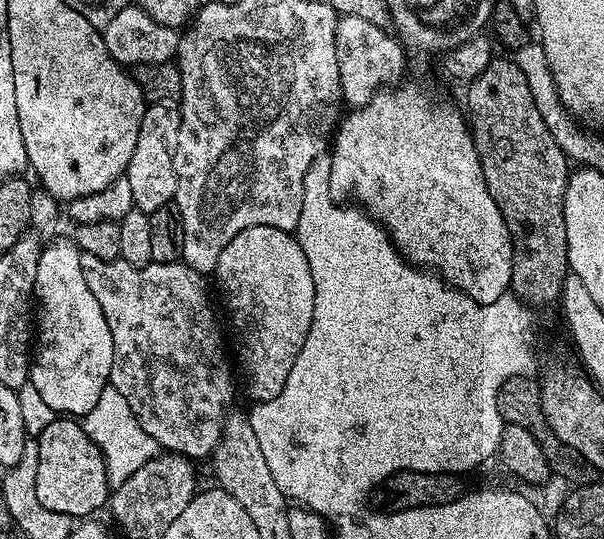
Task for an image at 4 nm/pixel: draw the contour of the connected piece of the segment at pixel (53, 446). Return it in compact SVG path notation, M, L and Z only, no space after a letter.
M53 418L37 436L35 455L37 469L33 489L47 510L74 518L89 518L110 503L111 485L103 454L76 419Z

